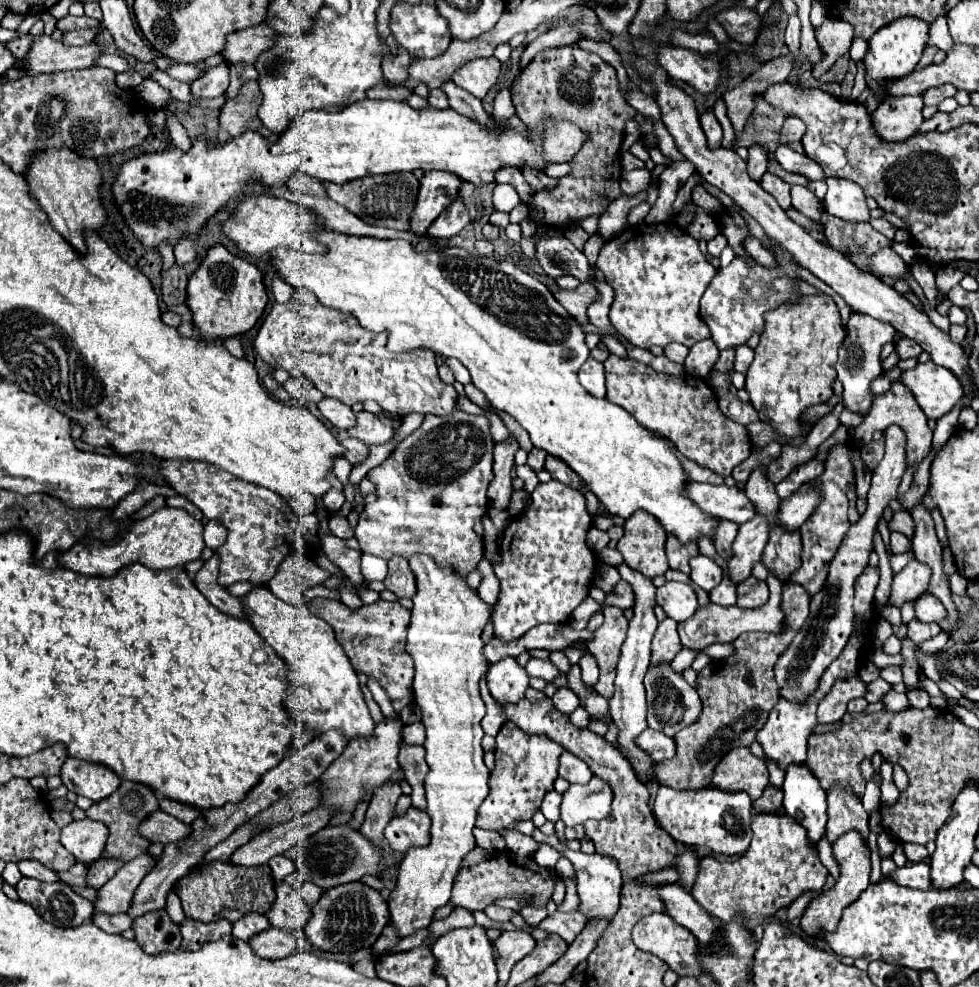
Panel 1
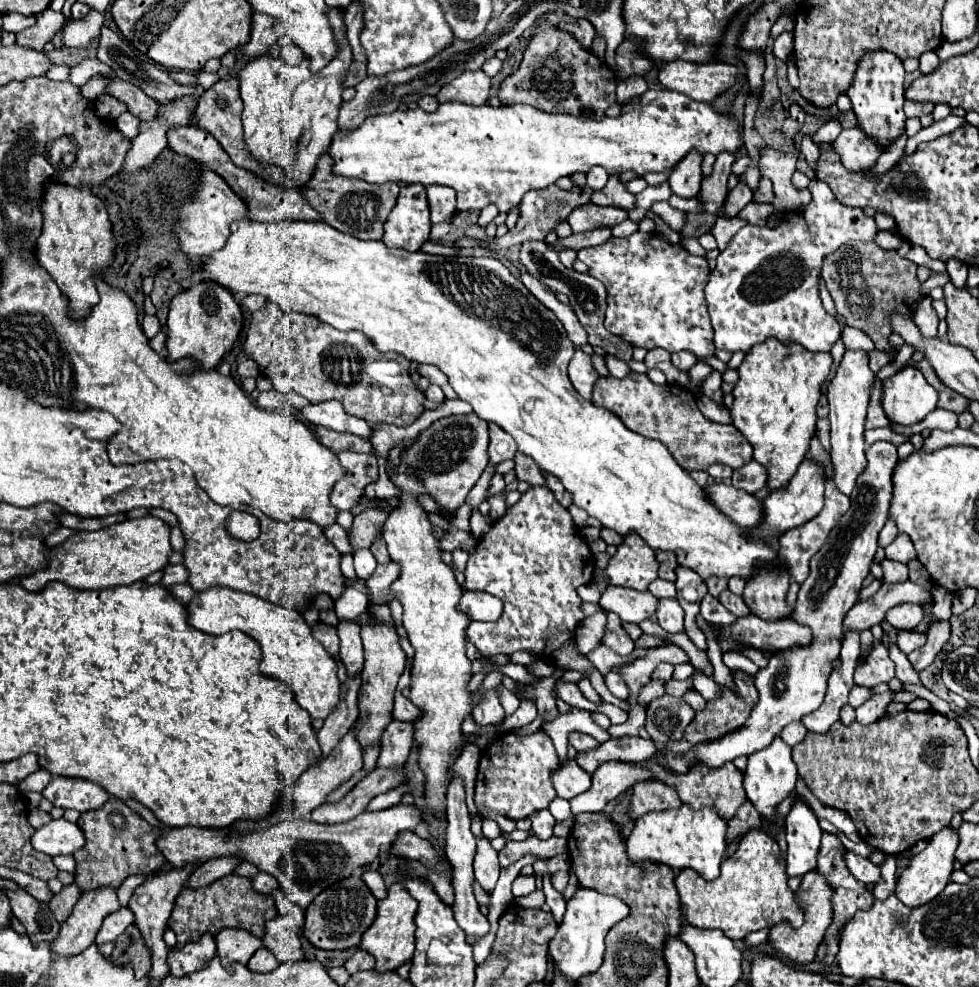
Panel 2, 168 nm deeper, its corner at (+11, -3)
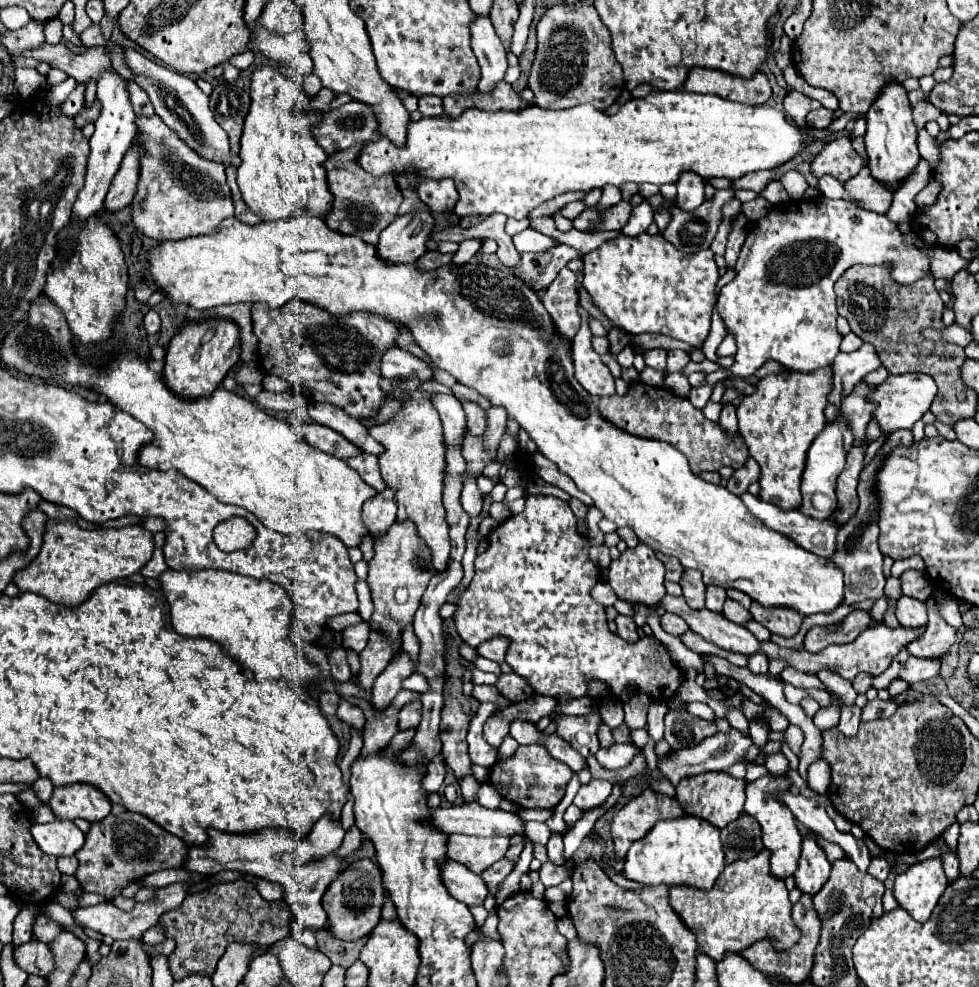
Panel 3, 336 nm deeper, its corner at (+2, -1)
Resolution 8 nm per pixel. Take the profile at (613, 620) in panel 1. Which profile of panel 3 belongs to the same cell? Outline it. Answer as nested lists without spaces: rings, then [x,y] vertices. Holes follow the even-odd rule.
[[[618,615],[616,617],[616,627],[618,627],[618,635],[628,641],[628,643],[636,643],[640,637],[638,637],[638,627],[634,623],[632,617],[626,617],[626,615]]]

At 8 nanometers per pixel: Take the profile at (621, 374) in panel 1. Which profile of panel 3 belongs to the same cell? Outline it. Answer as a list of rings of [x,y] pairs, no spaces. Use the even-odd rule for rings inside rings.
[[[646,383],[628,385],[626,395],[610,395],[598,399],[598,411],[612,421],[614,425],[626,429],[632,435],[658,439],[674,445],[682,451],[690,463],[692,473],[702,471],[718,471],[728,465],[732,469],[740,469],[750,457],[746,443],[742,443],[740,433],[730,435],[718,423],[708,421],[700,409],[696,409],[686,397],[676,397],[662,387],[652,387]]]

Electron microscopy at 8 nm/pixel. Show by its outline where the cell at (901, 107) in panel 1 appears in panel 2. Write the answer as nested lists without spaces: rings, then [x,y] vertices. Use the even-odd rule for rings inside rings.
[[[859,127],[843,129],[831,147],[839,155],[843,167],[853,173],[867,171],[883,153],[881,147],[877,147],[877,143],[873,143],[873,139],[869,139],[869,135],[865,135]]]

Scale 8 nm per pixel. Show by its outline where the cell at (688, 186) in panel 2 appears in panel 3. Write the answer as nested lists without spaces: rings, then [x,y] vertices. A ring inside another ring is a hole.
[[[682,173],[682,177],[676,181],[678,195],[676,205],[686,211],[694,211],[704,201],[704,179],[696,173]]]

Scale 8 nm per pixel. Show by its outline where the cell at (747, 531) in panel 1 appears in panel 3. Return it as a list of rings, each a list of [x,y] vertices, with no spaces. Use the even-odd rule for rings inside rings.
[[[836,419],[834,423],[828,423],[824,431],[814,439],[814,443],[808,449],[808,459],[806,459],[806,469],[802,475],[802,503],[798,507],[800,513],[814,517],[814,519],[828,519],[838,501],[836,501],[836,479],[844,469],[846,463],[846,451],[852,445],[852,433],[846,427],[844,419]]]

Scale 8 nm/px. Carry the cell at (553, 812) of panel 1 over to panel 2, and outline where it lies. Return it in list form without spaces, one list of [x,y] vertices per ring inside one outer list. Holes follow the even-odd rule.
[[[541,809],[541,811],[535,811],[531,817],[533,821],[533,831],[539,839],[549,839],[553,837],[553,825],[555,825],[555,819],[553,815],[549,813],[549,809]]]

